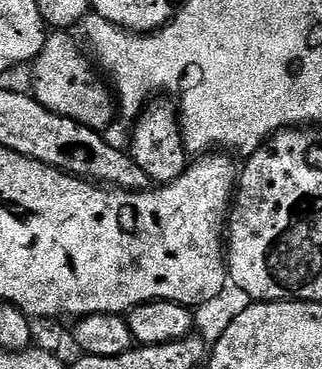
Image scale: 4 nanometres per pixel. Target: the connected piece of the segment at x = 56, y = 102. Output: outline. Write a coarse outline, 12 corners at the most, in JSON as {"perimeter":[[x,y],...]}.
{"perimeter":[[66,31],[47,36],[32,95],[90,130],[118,115],[113,92]]}

